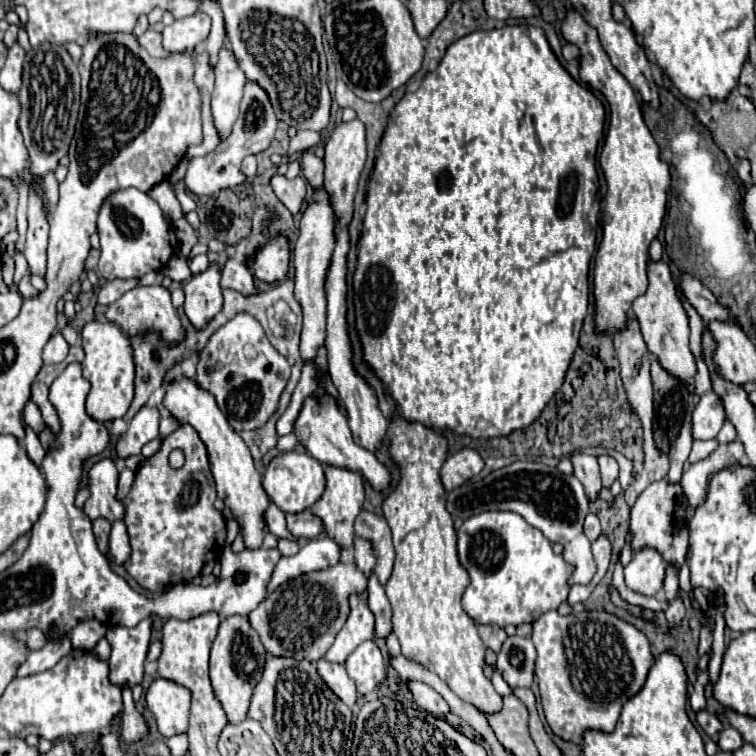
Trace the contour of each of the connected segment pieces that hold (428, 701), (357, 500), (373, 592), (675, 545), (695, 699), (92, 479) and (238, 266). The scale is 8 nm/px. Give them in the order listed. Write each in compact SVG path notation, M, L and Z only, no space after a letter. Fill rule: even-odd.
M413 679L405 681L403 685L409 687L409 691L413 693L413 701L415 701L423 711L427 711L427 713L431 713L431 715L443 715L445 711L449 711L449 707L447 707L447 703L443 701L443 697L441 697L437 691L433 691L429 685L425 685L425 683L421 683L421 681L413 681Z
M325 467L325 493L321 495L321 499L311 507L313 515L319 515L323 519L323 525L329 533L331 539L335 539L343 549L353 545L353 521L361 511L363 499L365 499L365 489L363 489L363 477L357 471L347 471L343 467Z
M371 571L369 577L369 597L367 605L375 615L375 635L387 637L391 633L391 605L385 595L385 587L375 579L375 571Z
M667 477L653 481L631 507L631 521L629 521L631 549L641 551L643 547L651 547L659 551L659 555L667 561L667 565L679 569L685 563L685 553L687 553L687 539L689 539L685 521L687 515L689 515L689 503L681 483L671 483Z
M708 669L699 671L697 680L693 685L693 693L689 696L691 708L698 712L706 708L707 699L705 697L705 687L709 681Z
M103 459L93 465L89 471L89 487L91 497L83 505L83 511L89 519L107 519L115 523L115 519L123 519L123 501L117 497L117 467L111 459Z
M229 259L221 273L223 273L223 279L221 279L223 289L233 289L241 295L253 295L255 293L253 275L249 273L249 269L241 261Z

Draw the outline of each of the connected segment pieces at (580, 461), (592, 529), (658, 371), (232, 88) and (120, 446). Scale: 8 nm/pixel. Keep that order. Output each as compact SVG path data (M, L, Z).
M573 453L571 463L573 463L573 473L583 483L587 497L595 499L599 489L601 489L597 459L591 455L585 455L585 453Z
M589 513L589 515L585 517L585 523L583 523L583 533L587 535L587 539L589 539L589 541L595 541L595 539L597 539L597 535L601 533L599 519L597 519L597 515L595 515L595 513Z
M657 361L651 363L651 377L655 387L655 417L653 435L659 449L665 453L679 437L681 425L685 421L685 409L689 403L689 393L685 385L671 377Z
M221 47L215 65L215 91L211 99L213 121L221 139L227 139L231 127L239 115L239 103L243 97L243 85L247 77L239 67L239 59L229 47Z
M143 407L129 423L127 433L117 441L117 455L125 459L129 455L139 455L141 447L159 435L159 411Z

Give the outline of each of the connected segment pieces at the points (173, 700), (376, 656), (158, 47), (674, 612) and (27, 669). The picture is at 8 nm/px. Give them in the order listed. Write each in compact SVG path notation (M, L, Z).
M157 677L149 685L145 693L145 701L149 711L157 719L157 727L163 737L171 737L187 731L189 707L191 707L191 691L187 691L187 687Z
M373 641L361 643L361 645L347 657L345 667L347 667L349 677L357 683L357 691L359 691L361 695L371 693L371 691L385 679L385 659L383 659L383 653L379 651L379 647L377 647Z
M149 29L149 31L145 31L145 33L139 37L139 43L141 43L153 57L169 57L169 53L163 51L161 39L163 39L163 35L161 35L159 31Z
M677 597L675 601L671 601L669 609L665 611L665 617L667 617L667 621L669 621L671 625L679 625L679 623L681 623L681 619L685 617L685 607L683 607L681 597Z
M69 637L63 639L51 639L47 641L45 647L31 651L27 655L27 661L19 667L17 675L25 677L25 675L33 675L33 673L43 673L47 669L51 669L53 665L57 665L63 657L67 657L73 651Z

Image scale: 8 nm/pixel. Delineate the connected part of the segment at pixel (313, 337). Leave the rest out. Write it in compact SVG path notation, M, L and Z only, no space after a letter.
M325 189L311 195L309 207L303 211L301 225L299 225L299 239L293 251L293 265L295 265L295 299L303 307L303 333L301 333L301 355L303 359L315 359L317 347L325 341L325 275L333 253L333 227L335 215L329 203Z

